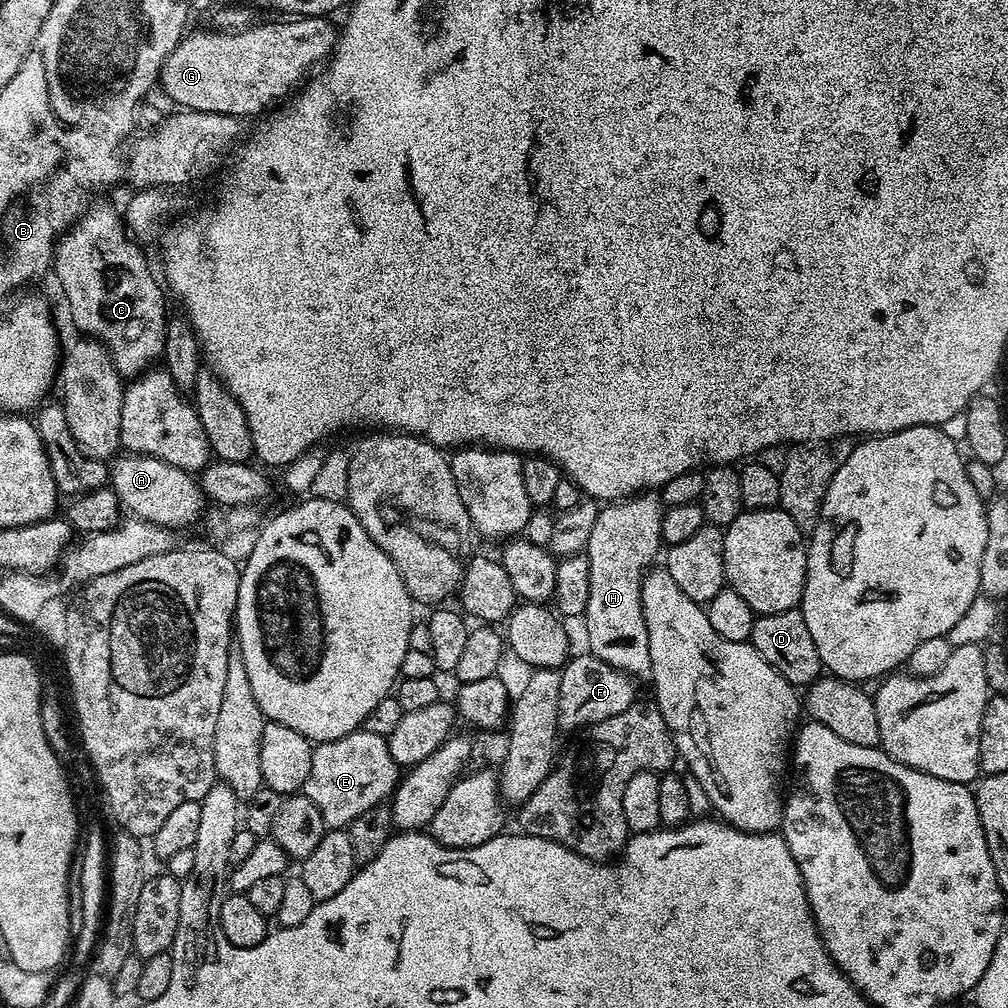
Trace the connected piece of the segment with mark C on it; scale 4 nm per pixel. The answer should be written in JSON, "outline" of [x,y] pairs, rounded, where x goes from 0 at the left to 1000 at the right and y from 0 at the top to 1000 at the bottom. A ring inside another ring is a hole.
{"outline":[[[92,201],[90,205],[88,205],[86,209],[84,209],[83,213],[80,214],[79,217],[76,218],[75,221],[72,222],[71,225],[68,226],[66,230],[63,231],[63,233],[59,235],[58,241],[55,243],[54,246],[54,271],[56,270],[57,276],[60,277],[60,286],[62,289],[63,289],[64,296],[67,297],[67,310],[69,313],[71,313],[72,319],[75,320],[76,323],[79,324],[80,327],[84,329],[84,331],[82,332],[84,334],[90,335],[92,338],[99,338],[99,340],[102,341],[104,345],[107,346],[108,351],[111,353],[112,361],[119,369],[120,373],[122,373],[123,375],[138,375],[142,373],[144,369],[148,368],[148,366],[150,366],[152,362],[154,362],[151,361],[154,359],[154,357],[155,359],[158,358],[160,354],[162,354],[163,352],[163,337],[166,335],[166,323],[167,318],[169,316],[169,310],[167,310],[166,304],[163,303],[163,294],[165,295],[165,290],[164,287],[161,285],[160,279],[157,277],[157,274],[156,274],[157,279],[155,279],[155,274],[153,271],[151,271],[151,266],[149,263],[147,263],[146,256],[143,255],[142,248],[144,249],[144,247],[140,245],[140,243],[136,241],[136,239],[132,237],[132,235],[129,233],[128,227],[125,225],[125,218],[124,215],[121,213],[120,207],[118,210],[118,208],[115,207],[114,204],[111,202],[95,202],[95,203],[94,202],[95,201]]]}

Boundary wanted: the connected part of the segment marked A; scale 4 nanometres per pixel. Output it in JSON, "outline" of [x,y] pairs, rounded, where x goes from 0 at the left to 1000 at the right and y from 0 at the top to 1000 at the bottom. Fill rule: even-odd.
{"outline":[[[150,450],[116,451],[109,460],[111,461],[111,477],[109,477],[109,483],[111,487],[114,488],[115,493],[118,494],[120,501],[122,501],[126,507],[127,504],[131,507],[128,509],[130,509],[134,515],[153,518],[162,524],[180,526],[179,524],[188,523],[189,520],[201,510],[204,493],[202,491],[202,485],[198,483],[193,475],[189,476],[181,465],[174,464],[171,460],[174,459]]]}

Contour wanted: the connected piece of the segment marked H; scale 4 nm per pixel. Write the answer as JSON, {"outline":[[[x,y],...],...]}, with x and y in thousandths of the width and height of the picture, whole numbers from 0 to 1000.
{"outline":[[[632,490],[618,496],[603,498],[598,501],[589,518],[589,526],[585,526],[585,538],[581,551],[585,558],[585,585],[581,593],[581,605],[577,612],[579,627],[583,630],[582,646],[601,657],[606,663],[612,663],[626,671],[628,676],[646,676],[647,658],[645,657],[645,641],[641,629],[641,617],[637,613],[637,576],[640,568],[648,559],[647,551],[657,544],[655,519],[659,513],[659,504],[655,493],[651,490]]]}

